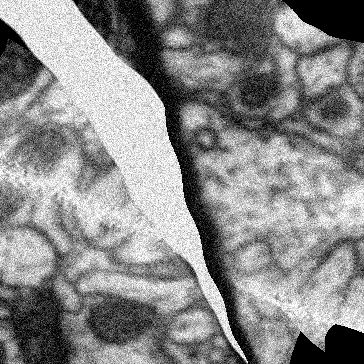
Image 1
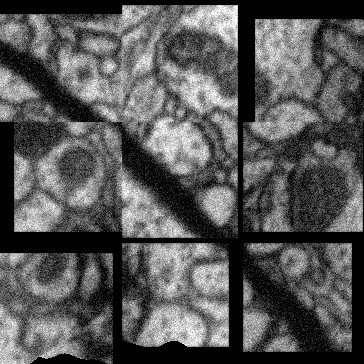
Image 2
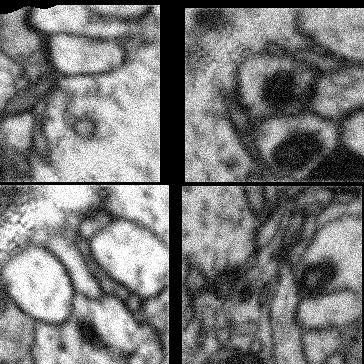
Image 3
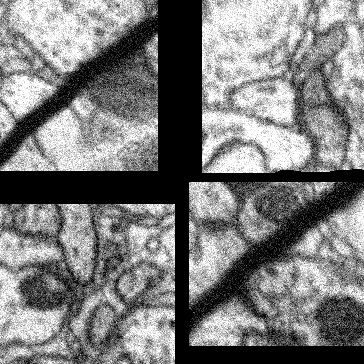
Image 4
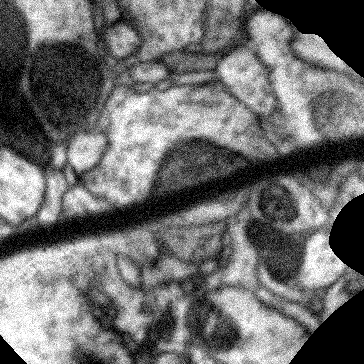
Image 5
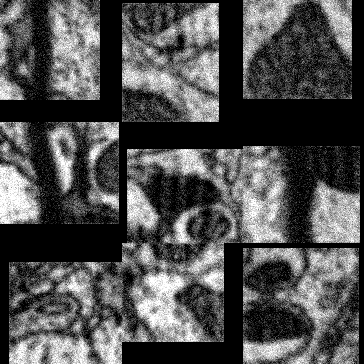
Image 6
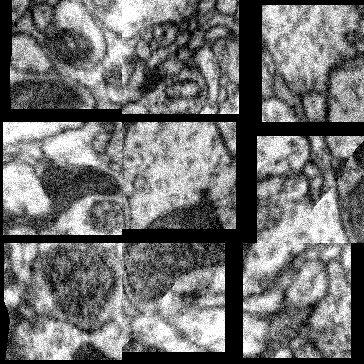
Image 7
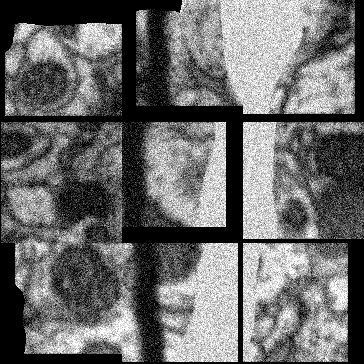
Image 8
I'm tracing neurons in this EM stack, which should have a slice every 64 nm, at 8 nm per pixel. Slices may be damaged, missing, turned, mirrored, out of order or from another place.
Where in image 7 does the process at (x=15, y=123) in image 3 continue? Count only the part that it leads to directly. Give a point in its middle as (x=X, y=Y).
(x=311, y=284)

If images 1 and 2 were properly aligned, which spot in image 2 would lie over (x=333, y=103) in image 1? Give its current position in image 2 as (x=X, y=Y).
(x=46, y=265)

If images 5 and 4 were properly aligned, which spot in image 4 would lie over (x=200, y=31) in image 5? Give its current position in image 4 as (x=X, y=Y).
(x=327, y=99)

